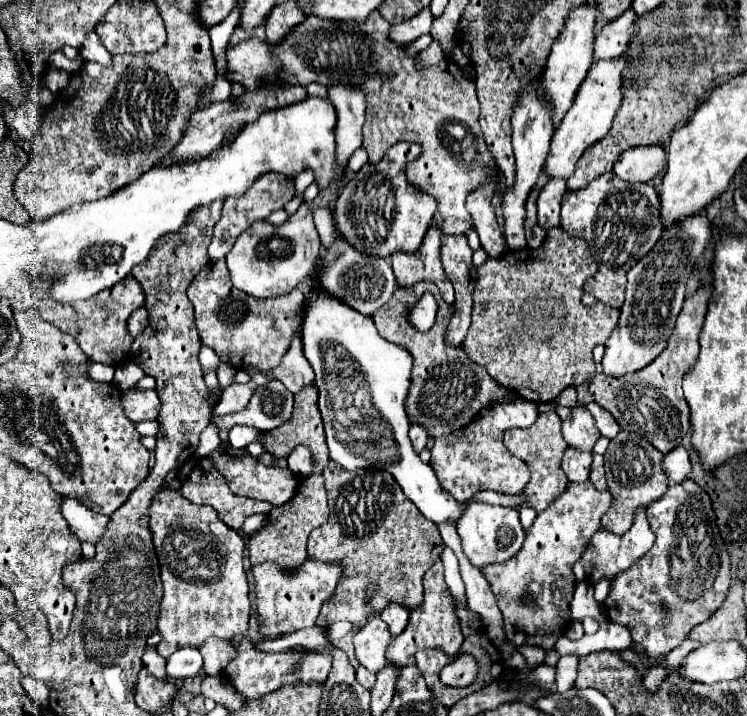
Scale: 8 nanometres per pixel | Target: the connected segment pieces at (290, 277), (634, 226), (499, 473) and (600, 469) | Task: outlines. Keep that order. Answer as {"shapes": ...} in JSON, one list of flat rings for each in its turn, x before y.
{"shapes":[[[332,190,320,192,312,204,302,204,298,212,280,226,272,226,260,220,252,224,252,228,244,230,236,240,236,246,226,256,232,284,250,296,272,298,294,290,304,278,308,278,316,266,316,260,320,258,322,248,316,226,312,222,312,206,326,206,332,194]],[[608,172,598,176,582,190,566,190,562,200,562,230,574,238,584,238,598,264,598,272,584,282,584,292,596,296,596,300,620,308,626,292,626,272,646,256,662,236,660,202,654,186,628,184,616,174]],[[524,398,514,400,512,404,496,404,494,408,482,412,476,420,472,420,466,430,452,432,450,436,440,436,434,440,430,466,436,472,444,490,448,490,456,500,468,502,480,490,496,490,518,494,530,480,530,468,524,460,512,456,502,444,502,436,506,428,520,426,528,428,536,422,538,412,536,404]],[[594,454,590,478,588,478,598,490,606,490,606,478,604,478,604,460,600,454]]]}

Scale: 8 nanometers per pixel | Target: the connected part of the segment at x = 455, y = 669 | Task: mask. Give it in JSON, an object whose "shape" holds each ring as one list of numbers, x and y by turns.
{"shape":[[458,654,458,658,454,658,450,664,446,664,440,670,440,680,446,686,462,688,472,684,476,674,478,674,478,666,474,664,474,658,470,654]]}

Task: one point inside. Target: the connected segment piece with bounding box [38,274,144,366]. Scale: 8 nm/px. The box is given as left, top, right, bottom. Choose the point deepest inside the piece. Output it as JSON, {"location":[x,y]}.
{"location":[98,324]}

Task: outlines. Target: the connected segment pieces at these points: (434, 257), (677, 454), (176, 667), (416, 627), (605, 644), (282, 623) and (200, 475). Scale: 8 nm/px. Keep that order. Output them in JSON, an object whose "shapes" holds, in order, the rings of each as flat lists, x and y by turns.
{"shapes":[[[432,224,422,240,422,246,408,254,408,252,394,252,392,258,392,270,400,286,410,288,416,282,430,280,440,288,442,298,448,304,454,304,454,288,452,282,444,276,442,264,440,264,440,228]],[[676,446,672,452,668,452,664,456,664,472,672,482,682,482,688,478,692,466,690,466,690,458,684,446]],[[180,648,166,660,168,678,192,678,202,670,202,656,196,648]],[[438,560,426,574,424,574,424,602,416,610,410,612,410,622,406,630,388,644,386,660,388,664,394,664,398,668,414,664,414,654,422,648,442,648,448,656,456,656,460,646,464,642,464,636,460,632,458,618,454,614,454,598,444,582,444,568]],[[610,620,600,624,600,630,592,636,582,636,580,640,568,640,566,636,558,638,556,642,556,652,560,656,564,654,578,654,578,656,588,656,592,652,622,652,632,646,630,632,624,626,618,626]],[[306,560,300,568,286,570,276,562,264,562,252,566,254,582,256,582,256,612,258,612,258,632,264,640,272,640,276,636,286,636,304,626,314,626,316,616,320,614,322,604,334,594,334,588,340,580,338,564,324,564]],[[200,458,200,460,198,460,198,464,194,466,194,470,190,472,188,480,182,484,180,490,182,490,182,496,188,498,188,500,192,500,194,504,208,504,208,506,212,506,212,508,216,510,216,514,220,516,220,520,222,520,224,524,228,524,228,526,230,526,232,530,236,530,236,532,242,530,242,524,244,524,244,520,246,520,248,516,252,516,252,514,268,514,268,512,274,508,274,506,268,504,268,502,260,502,260,500,236,496,236,494,228,488,228,484,226,484,226,480,222,478,222,474,214,468,214,464,212,464,210,458]]]}

